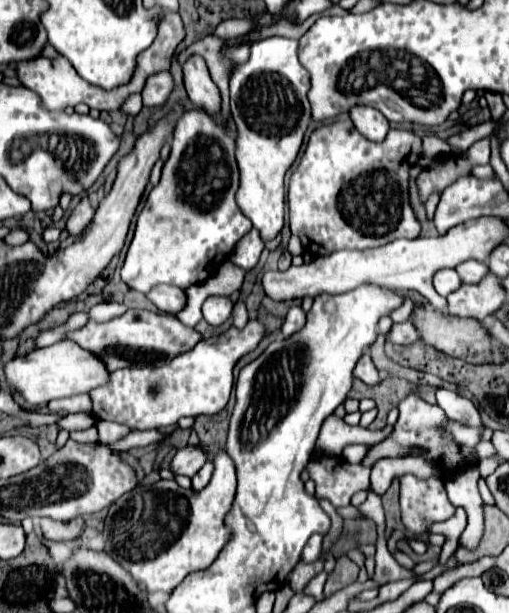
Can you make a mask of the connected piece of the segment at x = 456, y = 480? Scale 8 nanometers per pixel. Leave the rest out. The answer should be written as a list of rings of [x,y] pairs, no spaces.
[[[468,466],[456,472],[454,478],[446,480],[446,492],[454,506],[466,510],[468,526],[460,534],[458,544],[468,550],[476,550],[484,536],[484,502],[478,492],[480,472],[476,466]]]

